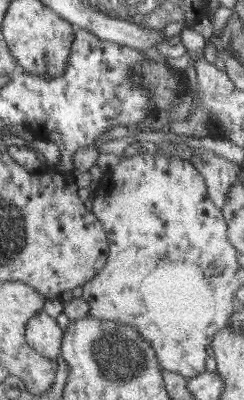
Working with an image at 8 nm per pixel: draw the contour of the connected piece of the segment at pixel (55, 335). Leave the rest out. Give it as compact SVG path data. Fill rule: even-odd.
M45 308L30 320L27 338L41 355L52 360L52 362L56 362L60 354L63 354L64 329L60 327L57 318L46 313Z

